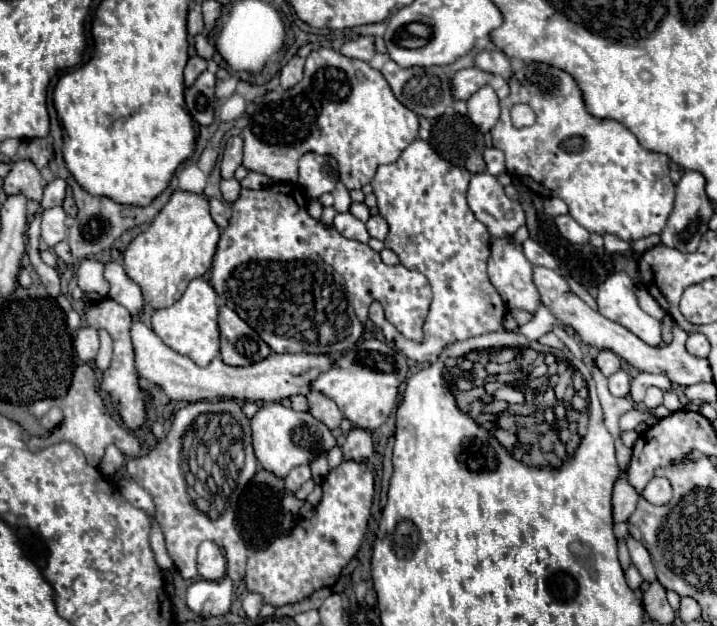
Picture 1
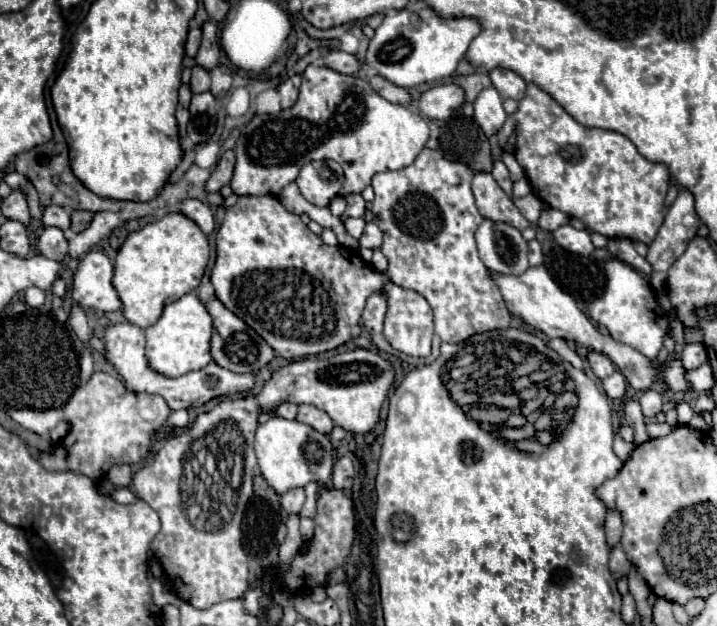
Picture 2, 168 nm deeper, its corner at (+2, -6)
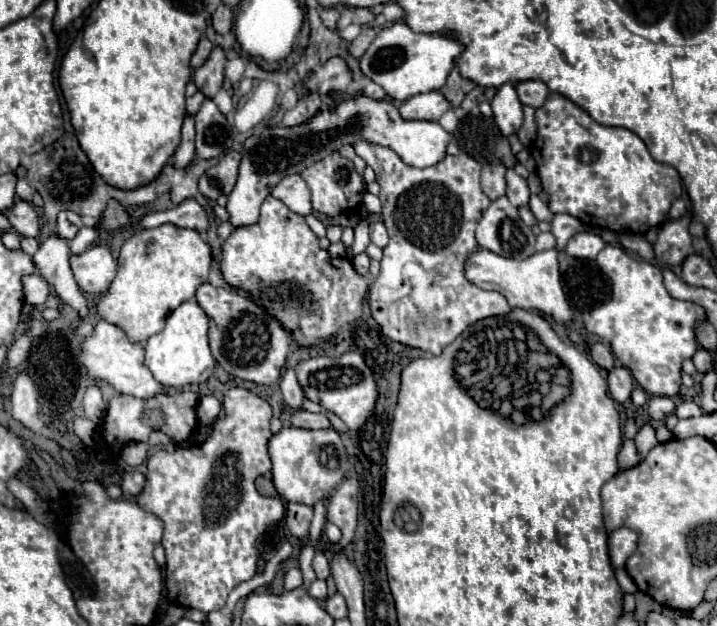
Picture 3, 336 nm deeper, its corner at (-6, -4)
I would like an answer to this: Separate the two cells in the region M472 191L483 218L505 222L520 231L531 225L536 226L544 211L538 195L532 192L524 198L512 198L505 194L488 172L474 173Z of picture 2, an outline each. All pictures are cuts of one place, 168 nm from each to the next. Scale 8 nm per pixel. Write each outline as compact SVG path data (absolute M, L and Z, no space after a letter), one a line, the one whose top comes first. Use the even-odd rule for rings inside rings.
M474 173L472 191L476 207L483 218L505 222L520 231L531 226L531 222L515 206L513 198L505 194L491 173Z
M532 192L524 196L524 198L513 198L513 202L522 215L531 222L531 225L536 226L541 212L544 211L543 203L538 198L538 195L534 195Z

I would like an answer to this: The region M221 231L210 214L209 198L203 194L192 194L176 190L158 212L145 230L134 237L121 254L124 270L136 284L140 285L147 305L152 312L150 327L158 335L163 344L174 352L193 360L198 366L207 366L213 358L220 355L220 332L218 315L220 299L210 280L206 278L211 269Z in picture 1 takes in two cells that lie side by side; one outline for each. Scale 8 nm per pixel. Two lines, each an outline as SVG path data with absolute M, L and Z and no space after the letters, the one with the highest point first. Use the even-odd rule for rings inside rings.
M176 190L152 222L145 226L145 230L129 241L121 254L121 257L124 257L124 260L121 258L121 262L127 276L140 285L150 310L169 308L182 297L190 280L208 276L220 236L221 231L210 214L209 198L203 194Z
M203 276L194 278L182 293L182 297L169 308L159 308L150 312L150 327L163 344L174 352L193 360L198 366L207 366L213 358L220 355L220 332L218 327L220 299L210 280Z

